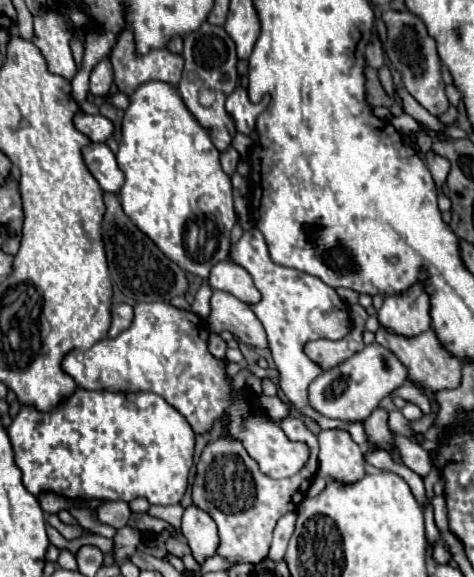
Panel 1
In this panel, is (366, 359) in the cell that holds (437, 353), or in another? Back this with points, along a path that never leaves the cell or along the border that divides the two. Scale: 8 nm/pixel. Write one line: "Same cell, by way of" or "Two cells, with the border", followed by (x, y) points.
Two cells, with the border (376, 342), (386, 347), (386, 349), (393, 351), (394, 355), (397, 355), (398, 359), (402, 360), (402, 363), (406, 365), (408, 370), (408, 380)

